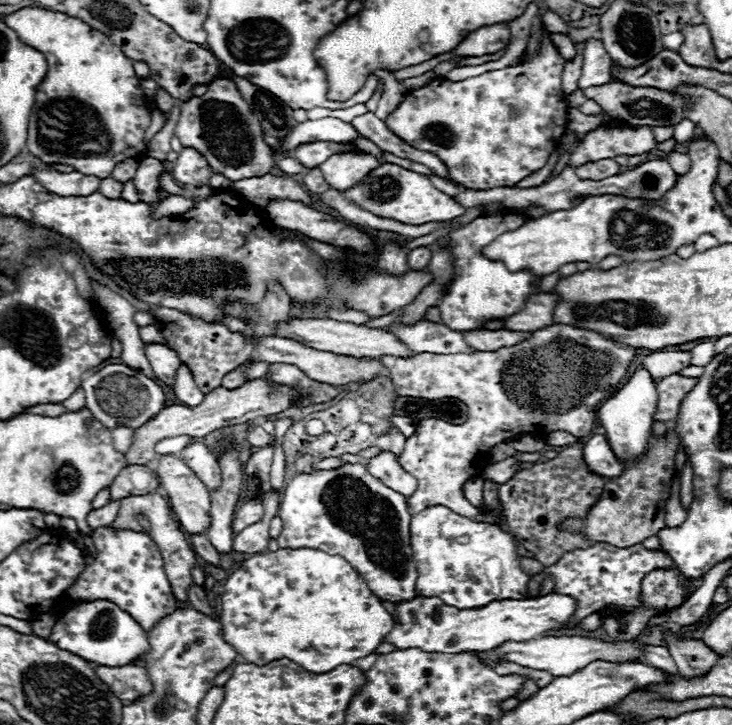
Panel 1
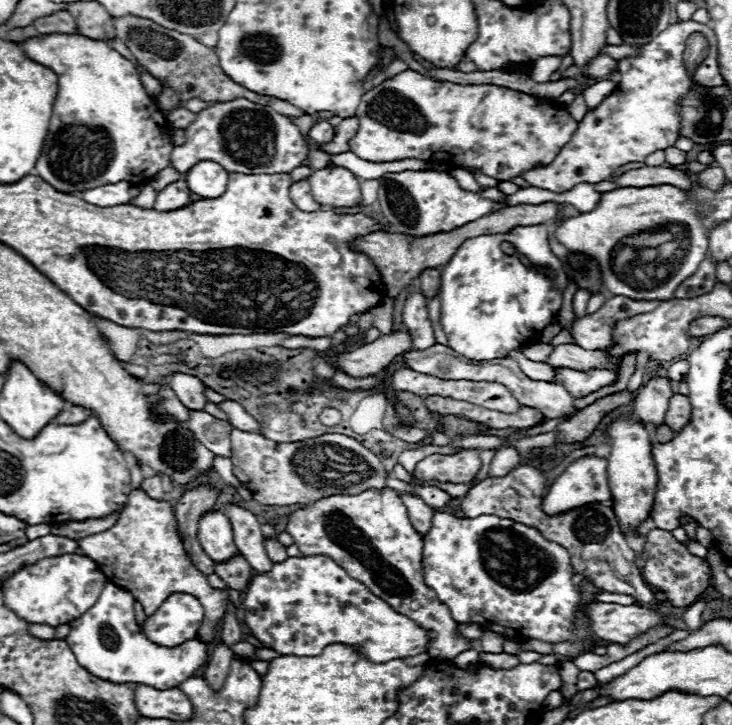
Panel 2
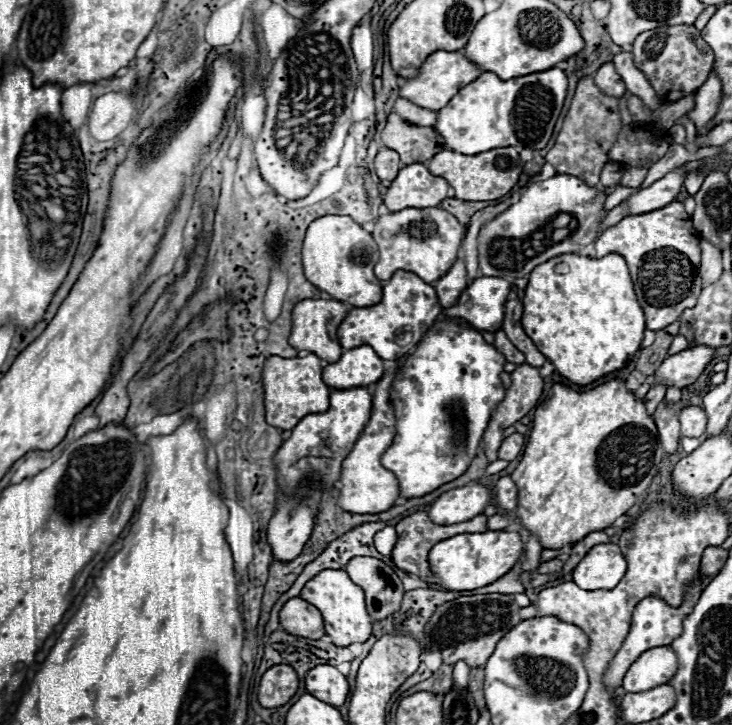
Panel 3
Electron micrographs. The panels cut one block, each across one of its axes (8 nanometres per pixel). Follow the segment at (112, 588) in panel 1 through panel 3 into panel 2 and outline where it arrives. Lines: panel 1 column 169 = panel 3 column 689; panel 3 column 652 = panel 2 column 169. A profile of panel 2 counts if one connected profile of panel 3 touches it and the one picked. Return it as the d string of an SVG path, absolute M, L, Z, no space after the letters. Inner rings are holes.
M176 593L169 596L152 616L144 620L142 628L150 642L174 648L198 636L202 618L202 604L194 596Z

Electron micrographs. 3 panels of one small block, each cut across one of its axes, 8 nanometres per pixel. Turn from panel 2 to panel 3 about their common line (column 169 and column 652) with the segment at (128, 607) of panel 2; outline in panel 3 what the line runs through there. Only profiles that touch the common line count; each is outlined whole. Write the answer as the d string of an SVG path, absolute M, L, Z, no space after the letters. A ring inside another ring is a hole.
M670 646L650 648L638 656L624 676L626 692L646 692L666 684L678 670L678 658Z

